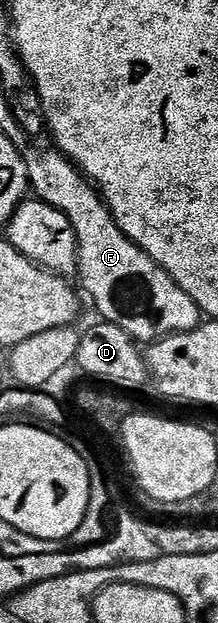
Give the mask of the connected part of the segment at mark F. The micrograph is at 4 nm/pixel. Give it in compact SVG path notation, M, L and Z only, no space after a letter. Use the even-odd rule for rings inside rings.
M59 150L36 152L27 157L28 182L35 199L62 210L70 218L76 235L76 276L79 287L88 291L94 307L100 311L101 321L118 326L132 336L133 341L151 342L170 336L173 332L189 332L202 322L200 307L116 225L104 200L92 181L87 180Z

